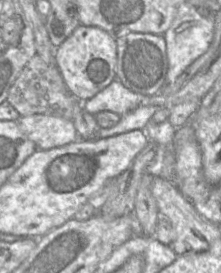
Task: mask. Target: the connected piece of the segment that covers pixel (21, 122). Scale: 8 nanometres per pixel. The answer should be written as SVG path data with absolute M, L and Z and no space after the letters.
M35 114L20 116L16 122L37 150L62 147L79 139L73 121L62 117Z

